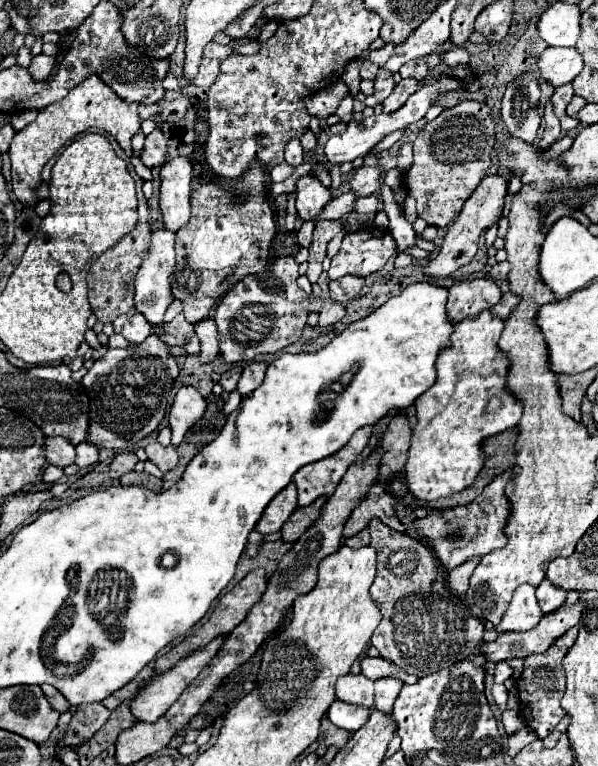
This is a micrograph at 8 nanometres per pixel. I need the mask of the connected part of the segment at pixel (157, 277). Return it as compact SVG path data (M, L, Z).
M167 228L151 230L151 246L147 248L147 256L143 258L143 264L141 264L141 268L137 272L137 278L135 278L135 306L137 306L137 312L141 312L147 318L147 322L151 322L151 324L159 324L163 320L163 314L165 314L167 306L173 300L171 284L169 284L169 276L175 268L173 240L175 240L175 234Z

